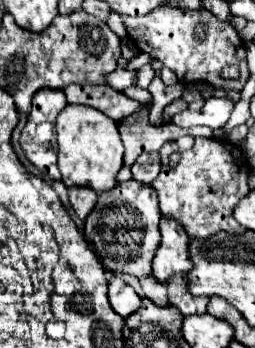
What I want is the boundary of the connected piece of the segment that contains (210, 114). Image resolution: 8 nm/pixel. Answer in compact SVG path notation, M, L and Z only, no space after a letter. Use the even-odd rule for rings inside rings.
M210 97L210 99L206 99L206 103L200 111L186 109L186 111L174 115L172 121L182 129L188 129L194 125L206 125L212 129L220 129L230 119L232 109L234 109L234 101L230 97Z

